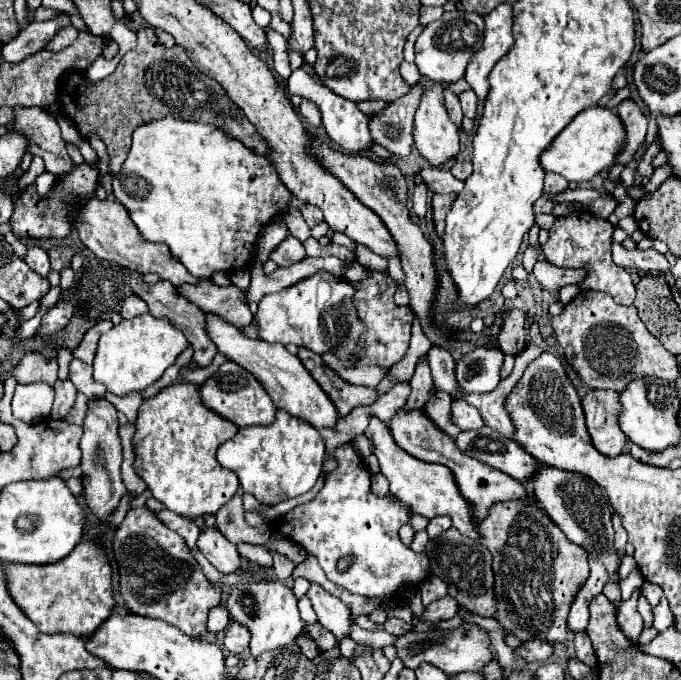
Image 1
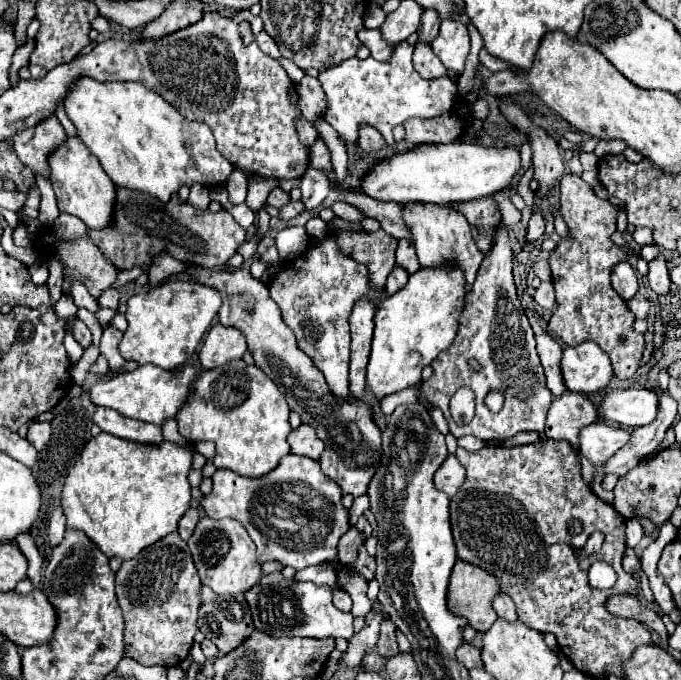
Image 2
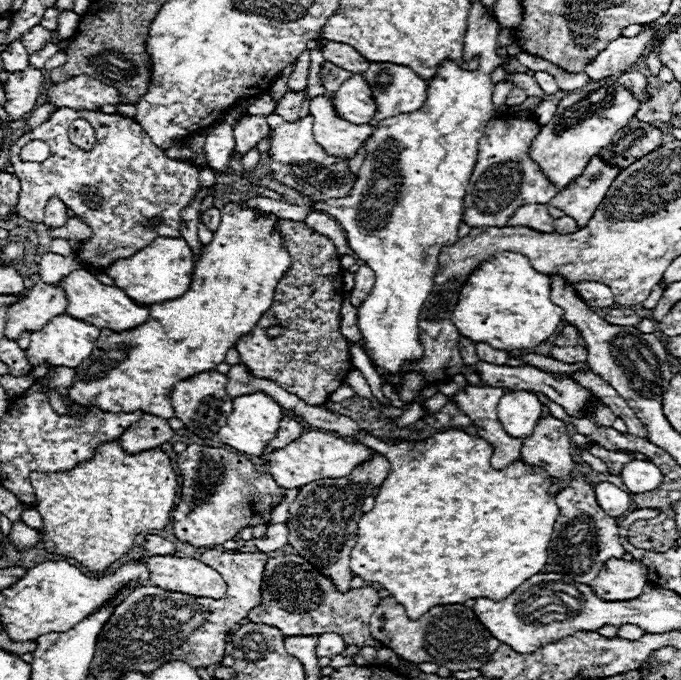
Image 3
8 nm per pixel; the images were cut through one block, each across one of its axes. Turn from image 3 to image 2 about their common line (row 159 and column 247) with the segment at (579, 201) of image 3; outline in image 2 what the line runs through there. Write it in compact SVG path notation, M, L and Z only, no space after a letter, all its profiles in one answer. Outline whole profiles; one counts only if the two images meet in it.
M272 572L268 576L262 576L260 584L250 588L250 592L244 594L252 616L254 626L260 632L266 632L268 636L302 636L302 638L346 638L350 640L354 636L352 620L354 616L350 612L338 610L332 602L334 590L330 586L316 586L312 582L296 582L286 580L280 572Z

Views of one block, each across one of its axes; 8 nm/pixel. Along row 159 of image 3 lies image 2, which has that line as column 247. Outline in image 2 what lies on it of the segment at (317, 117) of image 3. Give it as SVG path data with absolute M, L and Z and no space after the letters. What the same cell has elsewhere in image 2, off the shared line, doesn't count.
M216 324L210 328L200 350L200 362L206 370L238 360L248 352L246 336L234 326Z

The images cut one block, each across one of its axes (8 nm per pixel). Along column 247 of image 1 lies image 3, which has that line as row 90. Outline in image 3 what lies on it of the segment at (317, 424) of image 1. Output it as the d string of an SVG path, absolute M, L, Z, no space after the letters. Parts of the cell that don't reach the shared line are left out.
M362 76L346 80L332 94L332 106L340 118L348 118L352 124L368 124L376 112L374 100L370 96L370 86Z

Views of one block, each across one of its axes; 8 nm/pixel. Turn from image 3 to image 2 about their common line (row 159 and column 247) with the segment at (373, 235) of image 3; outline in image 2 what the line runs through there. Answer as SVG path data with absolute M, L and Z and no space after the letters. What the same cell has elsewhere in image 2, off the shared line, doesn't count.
M232 360L222 368L206 370L198 376L194 392L182 412L178 412L176 422L180 434L188 442L212 440L216 444L216 468L260 478L272 472L280 460L290 454L286 436L292 426L288 416L290 408L278 386L260 368L248 366L244 360Z

